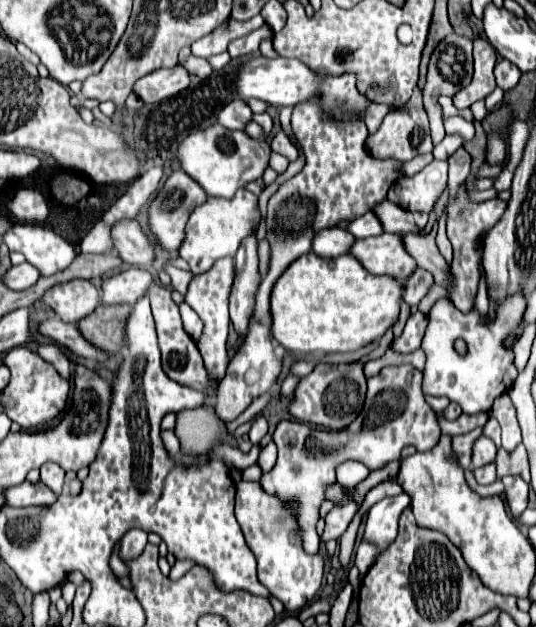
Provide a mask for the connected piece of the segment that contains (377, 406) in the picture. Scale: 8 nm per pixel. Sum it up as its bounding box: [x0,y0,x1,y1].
[260,365,442,553]

